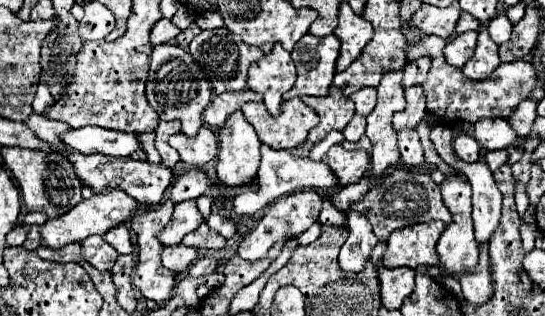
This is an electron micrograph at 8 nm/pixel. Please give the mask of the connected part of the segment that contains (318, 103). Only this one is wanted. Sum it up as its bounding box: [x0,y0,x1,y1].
[302,86,354,144]

